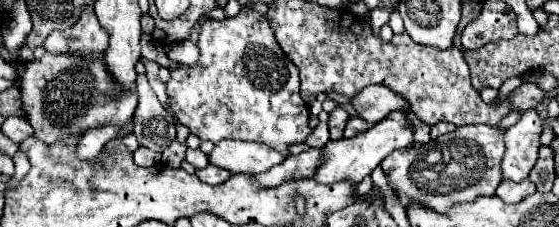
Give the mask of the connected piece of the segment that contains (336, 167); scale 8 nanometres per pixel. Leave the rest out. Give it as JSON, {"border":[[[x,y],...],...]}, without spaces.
{"border":[[[404,110],[390,112],[382,122],[374,124],[370,130],[350,138],[350,140],[338,140],[338,142],[328,142],[324,146],[324,162],[314,174],[314,180],[320,184],[332,184],[340,180],[352,180],[352,182],[362,182],[364,176],[368,176],[392,150],[398,148],[408,148],[414,144],[414,126],[408,122]]]}

